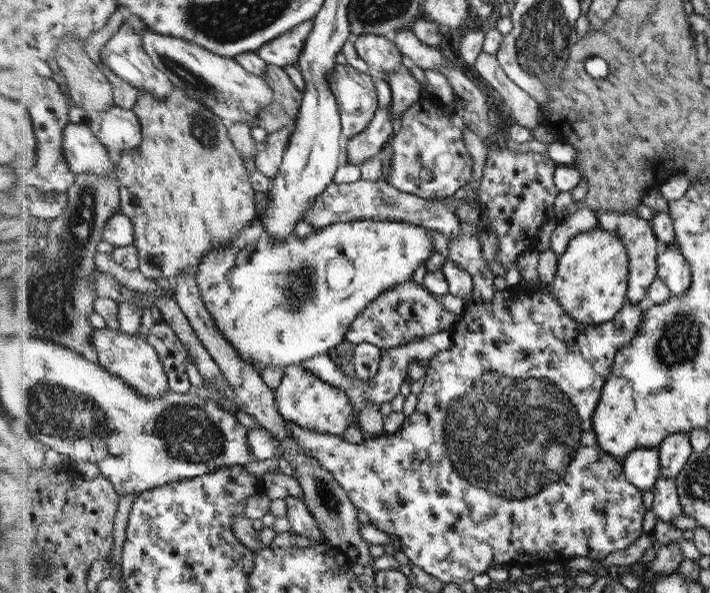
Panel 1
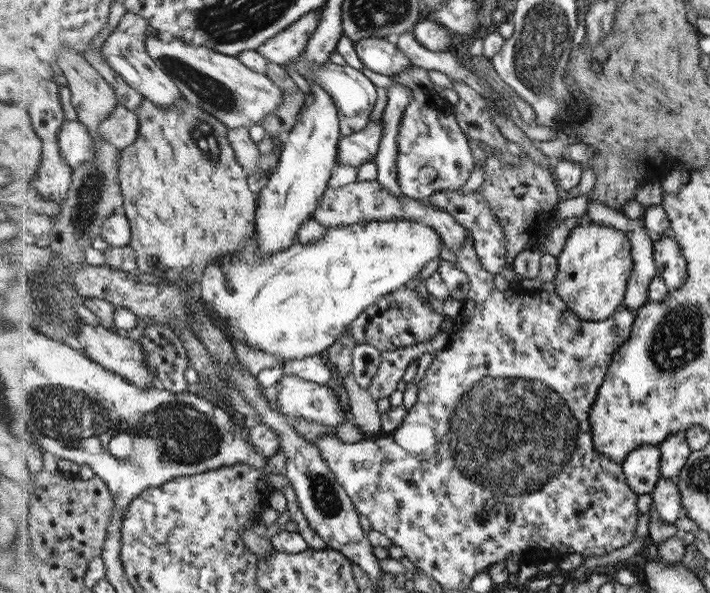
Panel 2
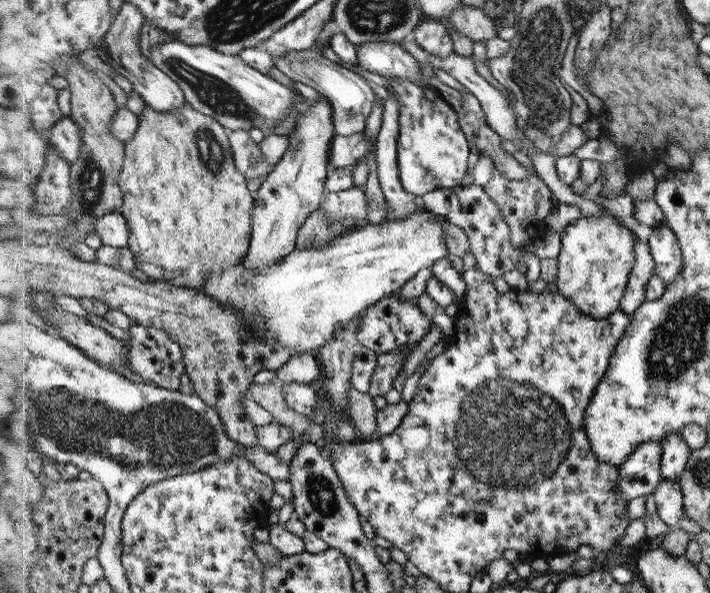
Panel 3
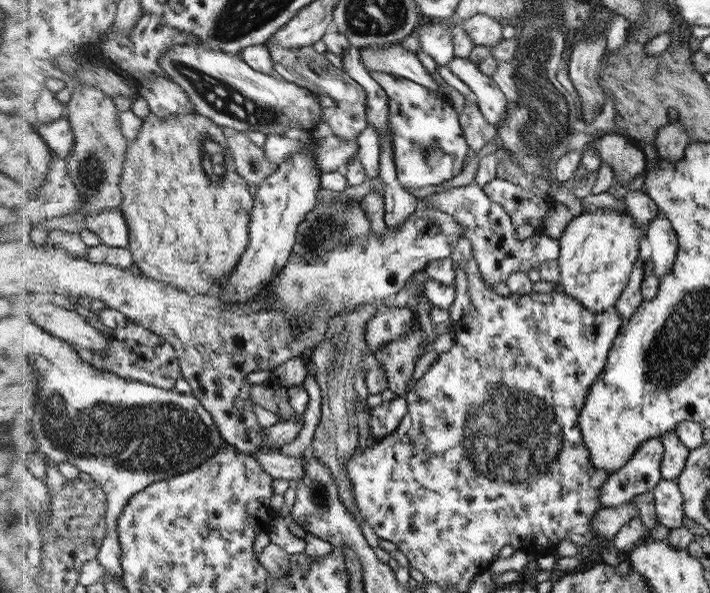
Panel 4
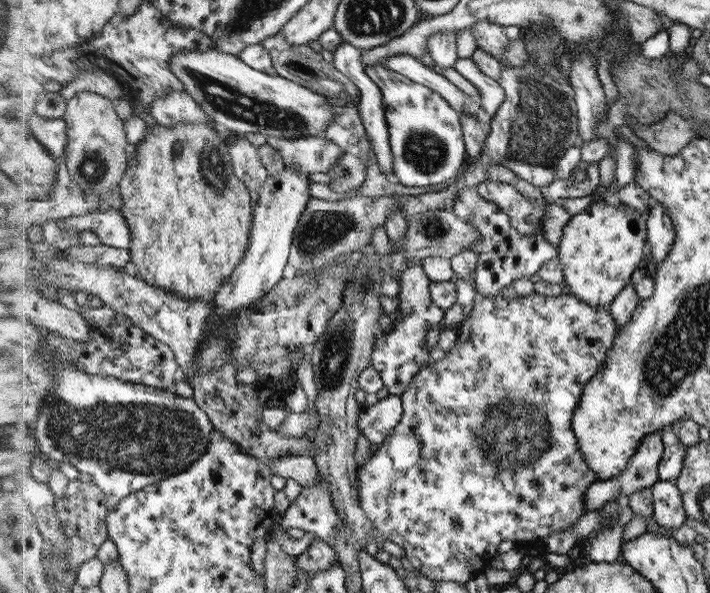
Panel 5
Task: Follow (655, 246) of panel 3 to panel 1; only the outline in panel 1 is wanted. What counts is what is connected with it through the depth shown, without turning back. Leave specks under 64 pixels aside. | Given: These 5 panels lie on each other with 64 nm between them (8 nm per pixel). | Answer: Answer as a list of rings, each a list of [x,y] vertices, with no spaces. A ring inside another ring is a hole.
[[[671,245],[666,251],[657,254],[657,275],[671,290],[671,294],[684,294],[692,285],[691,271],[677,245]]]

